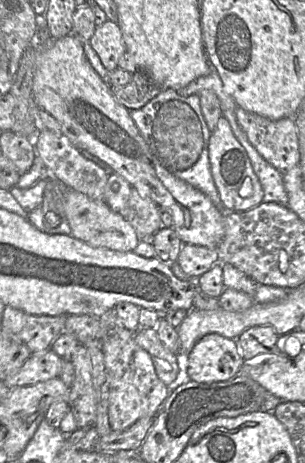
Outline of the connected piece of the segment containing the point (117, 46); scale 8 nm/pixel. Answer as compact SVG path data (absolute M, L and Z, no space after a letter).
M108 19L102 25L95 28L89 44L109 73L118 68L119 59L126 52L119 25Z

